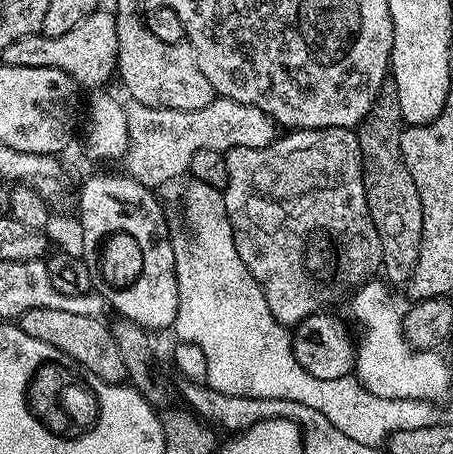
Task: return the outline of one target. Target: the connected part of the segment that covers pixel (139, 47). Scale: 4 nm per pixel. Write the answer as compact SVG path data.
M122 19L118 22L117 78L122 78L129 98L149 107L163 107L177 111L204 109L216 97L214 86L204 77L194 59L194 53L186 45L175 45L152 37L140 19Z

